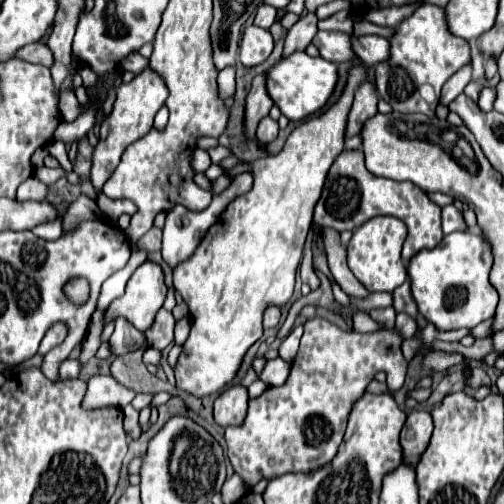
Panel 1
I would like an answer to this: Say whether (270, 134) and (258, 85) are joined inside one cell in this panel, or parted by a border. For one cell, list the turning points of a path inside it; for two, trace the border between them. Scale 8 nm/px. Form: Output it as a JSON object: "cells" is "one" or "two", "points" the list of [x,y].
{"cells":"two","points":[[258,141],[258,125],[264,117],[268,116]]}

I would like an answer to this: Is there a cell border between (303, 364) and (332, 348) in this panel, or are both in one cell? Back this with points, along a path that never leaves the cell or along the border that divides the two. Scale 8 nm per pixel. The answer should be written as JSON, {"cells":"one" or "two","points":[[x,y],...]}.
{"cells":"one","points":[[317,361]]}

